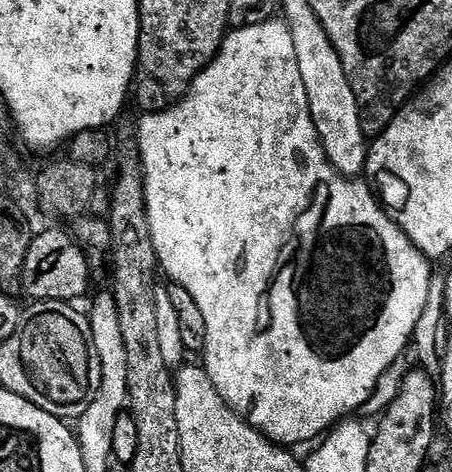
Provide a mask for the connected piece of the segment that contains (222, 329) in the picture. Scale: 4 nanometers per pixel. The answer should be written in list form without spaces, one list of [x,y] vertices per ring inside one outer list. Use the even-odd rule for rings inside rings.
[[[273,21],[229,30],[220,52],[192,82],[183,99],[167,111],[153,111],[143,118],[138,123],[136,141],[140,144],[140,163],[144,167],[144,196],[156,261],[159,270],[163,274],[165,271],[175,286],[186,289],[186,293],[194,297],[198,309],[202,309],[202,317],[206,321],[202,366],[208,372],[210,381],[214,381],[214,389],[218,389],[231,411],[243,415],[265,439],[281,445],[319,440],[337,423],[355,416],[352,414],[359,407],[366,406],[380,378],[384,379],[396,359],[409,350],[415,326],[426,306],[434,274],[433,264],[415,247],[410,237],[402,233],[379,198],[374,197],[373,188],[367,182],[339,175],[334,165],[330,165],[312,120],[306,85],[302,85],[302,73],[298,73],[294,37],[290,37],[287,23]]]

